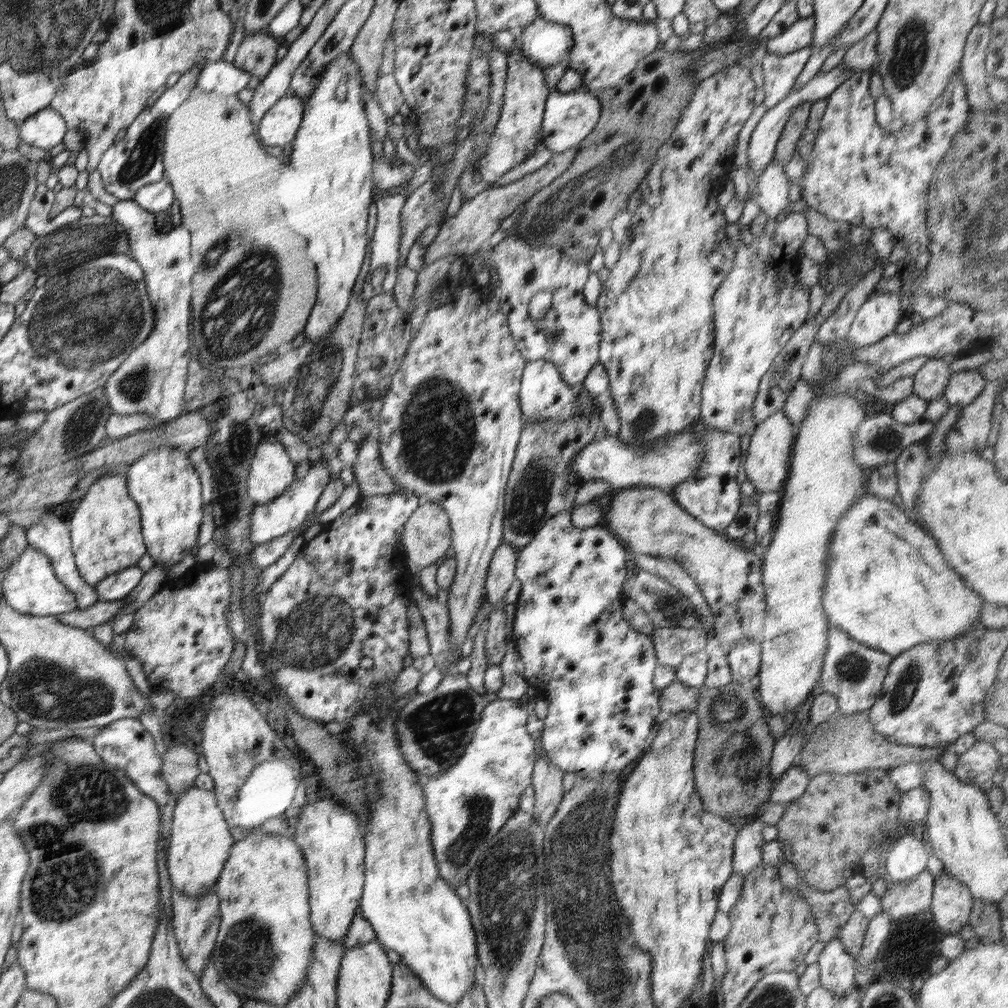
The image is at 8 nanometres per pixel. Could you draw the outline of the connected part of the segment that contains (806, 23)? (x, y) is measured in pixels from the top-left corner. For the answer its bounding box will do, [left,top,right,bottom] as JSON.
[768,15,814,55]

